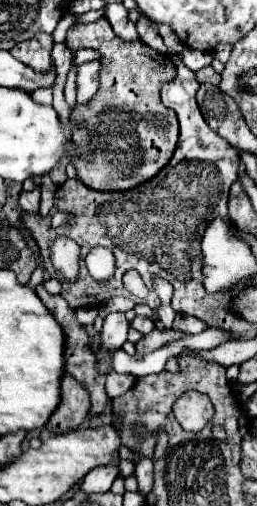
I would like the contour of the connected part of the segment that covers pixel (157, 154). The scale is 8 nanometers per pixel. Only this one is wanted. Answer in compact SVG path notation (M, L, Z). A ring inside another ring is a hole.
M107 19L79 23L67 33L67 47L73 51L91 47L103 57L100 86L96 95L85 105L75 105L71 119L85 121L85 129L75 133L81 147L93 147L95 161L75 161L79 181L95 191L127 191L153 179L173 157L179 125L177 115L161 103L159 91L175 79L175 63L169 55L147 49L143 41L125 43L115 35Z

